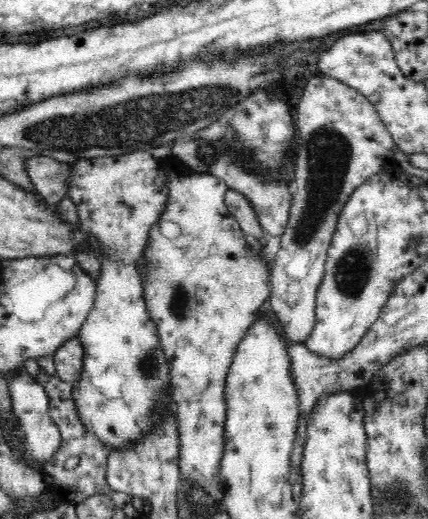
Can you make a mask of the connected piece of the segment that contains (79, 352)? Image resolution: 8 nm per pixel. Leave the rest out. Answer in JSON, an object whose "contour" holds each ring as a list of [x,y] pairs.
{"contour":[[[78,336],[64,342],[53,356],[57,375],[72,385],[80,380],[84,366],[84,347]]]}

